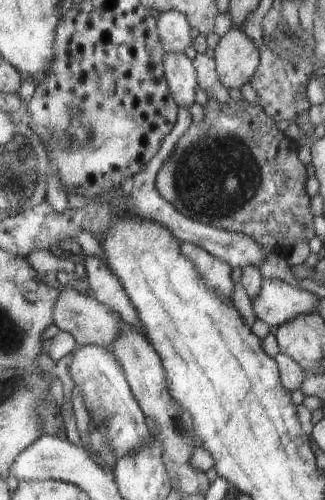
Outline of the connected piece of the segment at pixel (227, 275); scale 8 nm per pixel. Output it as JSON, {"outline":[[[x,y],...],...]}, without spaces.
{"outline":[[[184,241],[181,244],[181,251],[197,264],[204,280],[213,289],[216,289],[222,298],[228,299],[232,303],[234,284],[231,277],[232,266],[193,242]]]}

